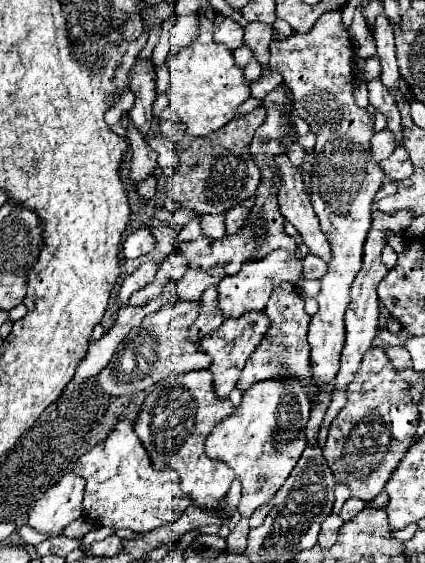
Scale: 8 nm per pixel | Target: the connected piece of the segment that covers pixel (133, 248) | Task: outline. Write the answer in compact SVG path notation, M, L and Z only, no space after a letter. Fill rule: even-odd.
M148 228L136 230L124 242L124 248L122 248L124 258L138 258L144 254L150 254L154 250L154 244L156 244L156 240Z

